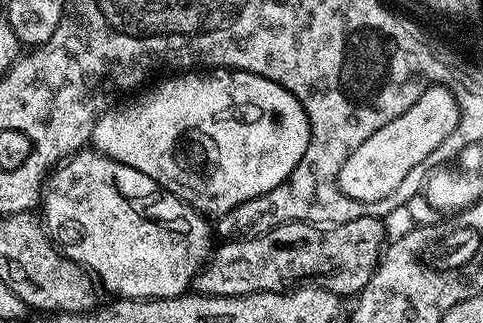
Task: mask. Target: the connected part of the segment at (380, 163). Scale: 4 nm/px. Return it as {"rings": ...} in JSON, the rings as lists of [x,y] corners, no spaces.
{"rings":[[[430,85],[408,110],[380,127],[348,156],[337,174],[341,194],[361,202],[377,202],[387,197],[431,150],[447,139],[458,119],[457,104],[448,89]]]}

